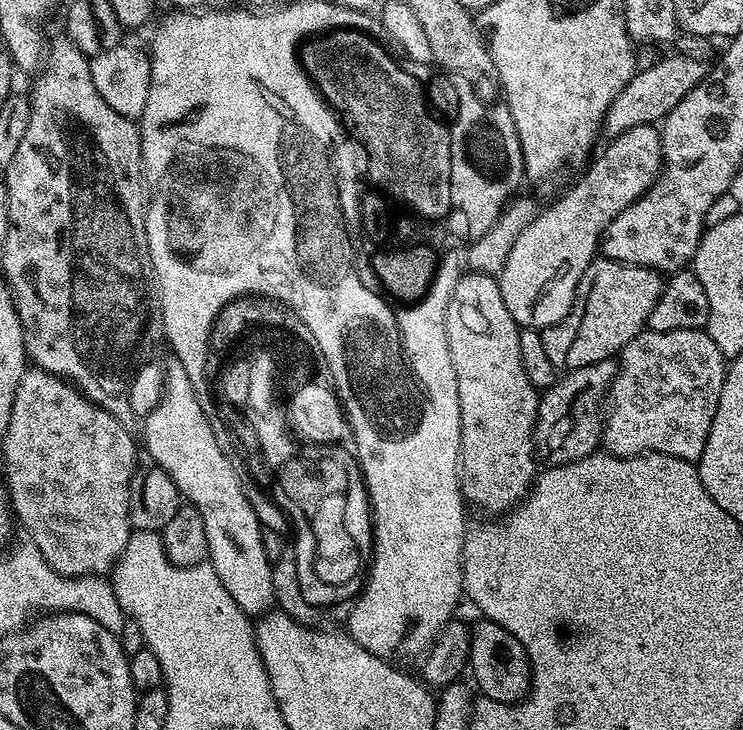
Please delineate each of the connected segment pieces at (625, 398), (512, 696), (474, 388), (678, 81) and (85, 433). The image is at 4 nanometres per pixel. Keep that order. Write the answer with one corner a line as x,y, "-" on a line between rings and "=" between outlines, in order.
705,329
666,330
665,332
645,330
640,332
618,353
616,377
612,379
612,386
608,389
606,397
606,419
602,433
603,451
610,452
613,456
641,456
644,452
657,452
672,458
699,461
702,450
706,450
706,438
710,438
710,426
714,422
714,414
718,410
718,398
722,394
725,371
726,357
718,350
718,346
714,346
714,338
710,338
710,334
=
480,618
477,619
477,624
474,623
471,625
470,628
470,635
472,637
472,645
470,646
470,654
468,655
468,668
470,669
470,676
472,672
472,676
474,679
476,679
475,687
478,689
480,687
479,695
481,697
487,698
489,700
497,700
498,702
502,702
505,706
516,706
519,705
520,701
524,699
525,696
527,696
528,691
530,691
531,688
534,687
534,669
530,666
530,658
528,657
528,649
522,642
518,642
517,636
514,634
510,634
505,630
502,626
498,626
493,622
493,620
487,619
487,618
=
465,271
460,281
454,286
454,294
446,310
446,342
450,346
450,362
454,362
454,374
458,378
458,406
460,407
460,493
465,501
476,508
481,508
488,514
503,514
512,511
534,487
538,475
538,461
534,451
534,433
536,431
536,411
540,405
540,396
537,388
526,378
526,370
522,370
522,353
518,351
518,338
521,327
516,319
506,310
506,302
502,302
500,281
495,275
486,272
=
668,56
649,68
641,67
635,76
630,78
628,85
614,98
610,110
604,116
602,132
605,137
611,138
642,124
656,124
682,102
682,98
698,82
702,82
710,71
709,65
695,60
692,56
=
32,366
25,371
20,379
18,390
14,394
14,406
10,410
10,426
6,434
2,437
4,444
4,476
3,479
8,485
8,499
11,511
15,519
25,528
27,539
42,550
42,558
50,562
54,570
63,576
102,576
107,577
112,571
112,566
120,556
120,552
126,546
128,537
132,535
134,529
132,521
128,518
128,488
132,484
132,477
138,471
136,464
136,448
138,452
138,440
131,436
126,429
120,425
121,417
102,408
92,400
87,400
73,384
60,377
44,372
42,369

